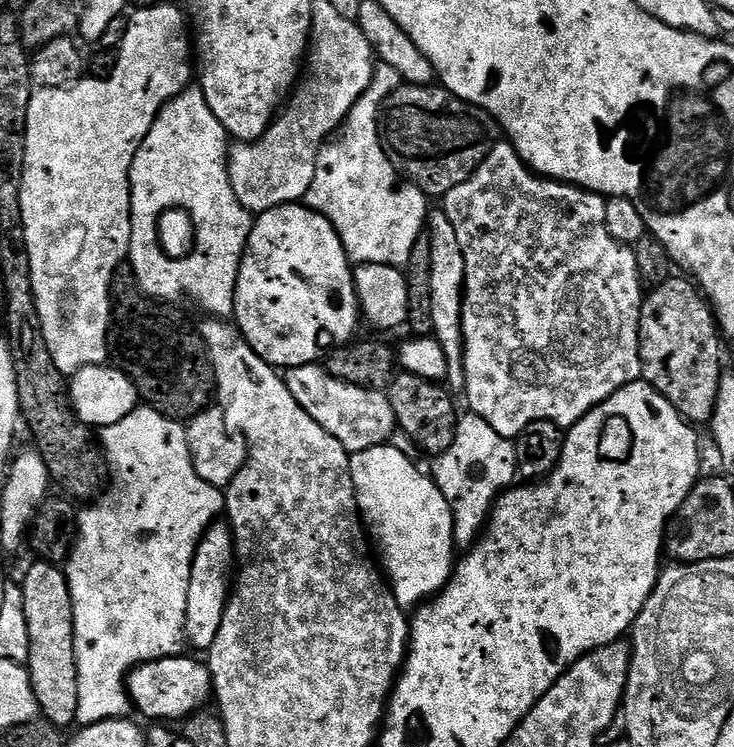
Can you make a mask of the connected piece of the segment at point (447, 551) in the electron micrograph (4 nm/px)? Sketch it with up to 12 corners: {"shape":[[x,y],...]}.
{"shape":[[390,443],[354,452],[361,521],[405,610],[458,560],[452,505]]}

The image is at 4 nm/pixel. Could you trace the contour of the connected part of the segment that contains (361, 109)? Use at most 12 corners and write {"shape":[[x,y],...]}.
{"shape":[[398,70],[370,86],[318,154],[303,203],[353,265],[407,269],[429,197],[380,141]]}

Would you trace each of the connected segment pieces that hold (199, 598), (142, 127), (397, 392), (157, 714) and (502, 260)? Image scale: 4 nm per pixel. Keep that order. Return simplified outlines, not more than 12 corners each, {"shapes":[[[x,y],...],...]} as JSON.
{"shapes":[[[227,523],[198,542],[184,638],[207,653],[234,587]],[[137,7],[105,80],[36,88],[20,226],[38,318],[112,318],[131,163],[194,80],[183,11]],[[401,371],[386,395],[421,453],[456,441],[458,411],[443,383]],[[188,654],[140,664],[131,703],[152,722],[183,721],[213,699],[207,663]],[[513,144],[442,198],[464,387],[515,438],[642,376],[608,200]]]}

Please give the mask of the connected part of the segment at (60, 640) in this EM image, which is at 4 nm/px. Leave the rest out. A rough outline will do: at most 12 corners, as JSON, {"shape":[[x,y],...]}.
{"shape":[[29,566],[20,584],[26,667],[39,715],[78,714],[74,610],[63,567]]}

